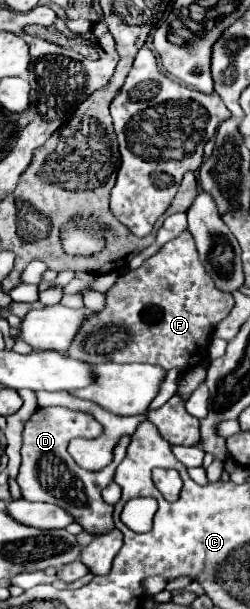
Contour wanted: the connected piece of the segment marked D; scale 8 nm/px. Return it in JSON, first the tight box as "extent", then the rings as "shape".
{"extent":[18,407,130,535],"shape":[[[40,407],[24,427],[22,433],[22,465],[18,473],[18,485],[22,489],[22,497],[28,501],[46,501],[60,505],[66,509],[90,535],[106,535],[114,529],[112,511],[100,491],[112,481],[118,463],[126,457],[126,449],[130,443],[128,435],[122,435],[114,447],[114,459],[102,471],[86,471],[76,465],[76,461],[66,451],[72,437],[96,439],[104,433],[102,423],[98,423],[92,415],[82,411],[72,411],[66,407]]]}

